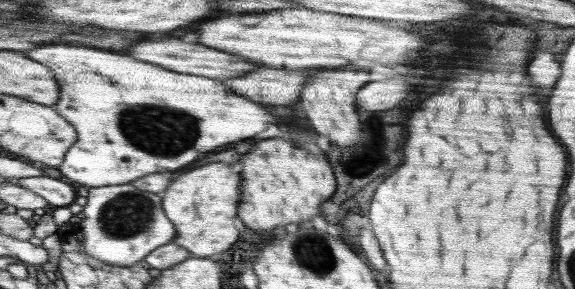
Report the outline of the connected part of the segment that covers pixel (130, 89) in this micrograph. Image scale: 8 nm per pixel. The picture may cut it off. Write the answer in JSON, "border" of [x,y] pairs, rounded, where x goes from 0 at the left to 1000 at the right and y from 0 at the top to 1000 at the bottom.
{"border":[[[96,149],[54,170],[47,176],[47,190],[50,204],[68,211],[89,232],[89,246],[96,246],[99,287],[106,301],[106,343],[96,363],[99,391],[123,419],[137,467],[134,495],[117,522],[103,592],[120,626],[141,640],[176,647],[224,637],[259,599],[311,585],[318,571],[336,564],[346,543],[346,529],[381,522],[395,495],[443,474],[482,412],[457,363],[440,356],[412,322],[402,322],[398,301],[377,273],[301,253],[294,239],[280,239],[277,225],[238,211],[214,183],[144,156]]]}

